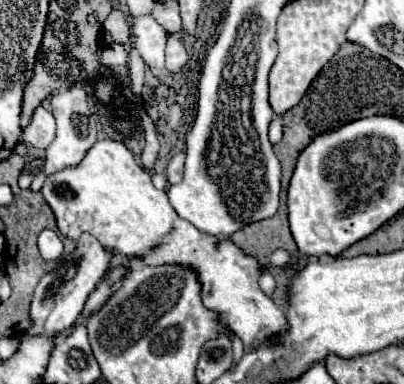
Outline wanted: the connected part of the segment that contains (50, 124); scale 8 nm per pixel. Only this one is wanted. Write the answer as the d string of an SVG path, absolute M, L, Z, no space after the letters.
M38 106L34 110L30 124L22 130L22 136L18 142L44 150L54 140L54 134L56 134L56 122L54 122L52 112L46 106Z

